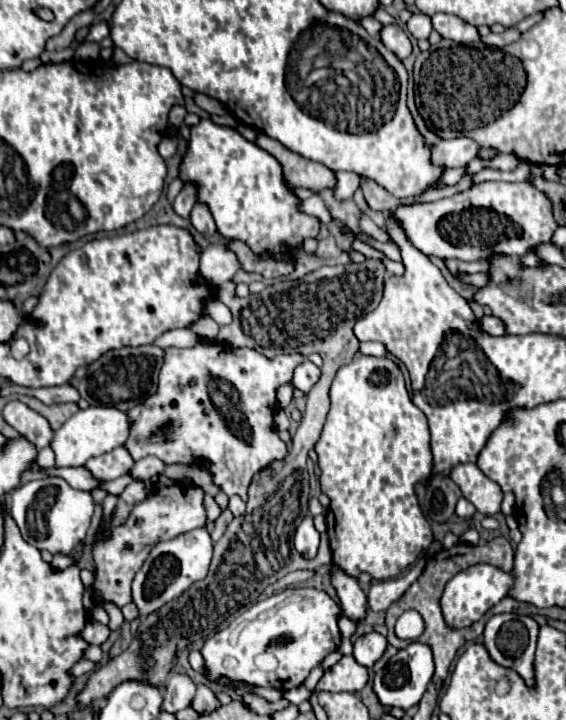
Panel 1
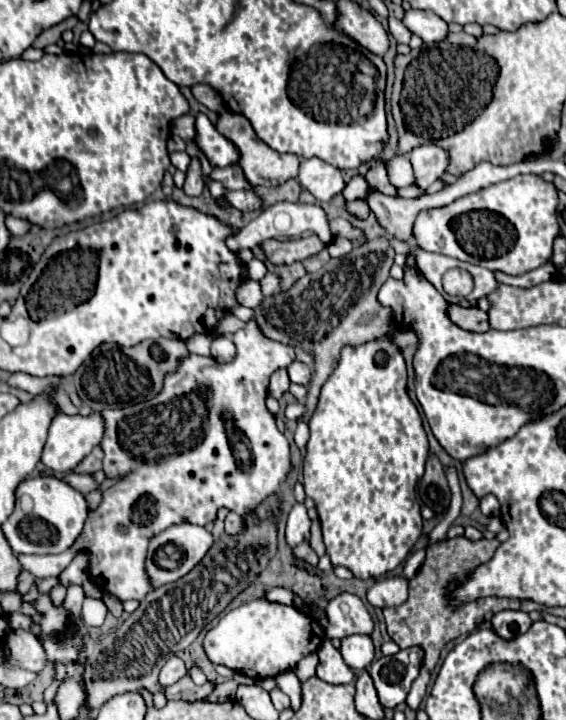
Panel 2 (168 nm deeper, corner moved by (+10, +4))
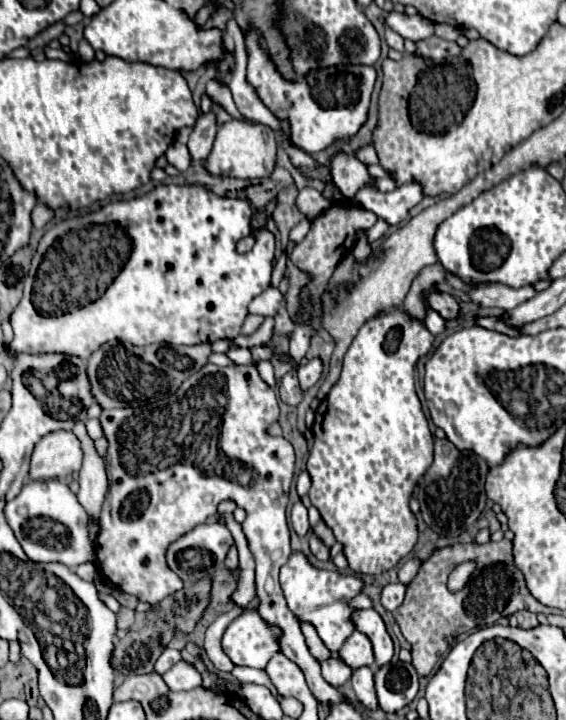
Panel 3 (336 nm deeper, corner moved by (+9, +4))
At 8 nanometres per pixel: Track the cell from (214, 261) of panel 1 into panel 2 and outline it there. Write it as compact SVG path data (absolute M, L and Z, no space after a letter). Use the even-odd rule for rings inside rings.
M278 202L274 206L268 206L262 210L262 214L252 220L244 230L240 230L236 236L228 236L226 238L226 246L230 252L238 252L238 250L252 250L256 248L262 240L268 238L294 238L300 236L302 232L314 232L318 238L322 238L322 242L330 242L332 234L328 230L328 218L324 214L322 208L318 206L306 206L306 204L290 204L290 202Z

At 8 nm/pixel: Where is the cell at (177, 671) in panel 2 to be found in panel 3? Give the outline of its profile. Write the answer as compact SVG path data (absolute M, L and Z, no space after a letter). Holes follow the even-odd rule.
M165 648L163 652L161 652L161 656L157 658L157 662L155 662L155 672L157 674L163 674L163 672L167 672L175 662L179 662L181 660L181 654L179 654L179 650L173 650L173 648Z

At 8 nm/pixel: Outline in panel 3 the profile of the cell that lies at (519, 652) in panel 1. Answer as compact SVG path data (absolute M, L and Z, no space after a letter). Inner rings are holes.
M513 614L509 616L509 624L511 626L521 626L521 628L535 628L539 622L537 622L537 616L535 614Z

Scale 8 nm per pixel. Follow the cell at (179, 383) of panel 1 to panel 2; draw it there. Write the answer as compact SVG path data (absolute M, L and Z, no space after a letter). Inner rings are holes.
M250 320L238 336L234 336L234 344L236 358L232 362L220 364L210 356L188 354L178 362L174 372L164 376L164 386L156 398L144 404L102 412L106 422L100 444L104 450L104 472L108 478L116 478L118 482L102 494L100 506L88 512L82 534L68 550L46 556L20 554L18 560L26 570L30 570L36 578L58 576L78 552L86 552L90 558L90 576L98 588L118 600L142 600L152 590L144 570L144 554L148 542L156 534L182 522L206 526L216 518L216 512L222 506L234 510L236 514L246 514L268 494L280 488L290 470L290 448L284 434L278 432L274 416L268 412L264 400L268 396L270 376L278 368L286 368L294 362L296 354L290 346L274 342L256 330L254 320ZM222 414L230 414L232 422L224 422Z

